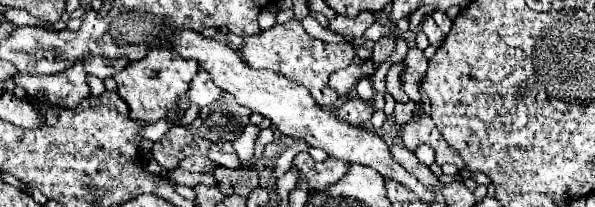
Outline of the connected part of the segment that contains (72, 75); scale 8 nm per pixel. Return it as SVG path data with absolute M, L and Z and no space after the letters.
M78 60L68 72L58 72L52 76L30 76L30 74L16 74L16 86L26 88L28 102L32 104L32 96L44 96L48 106L62 106L74 108L82 98L90 94L86 84L86 72L82 68L82 60Z

